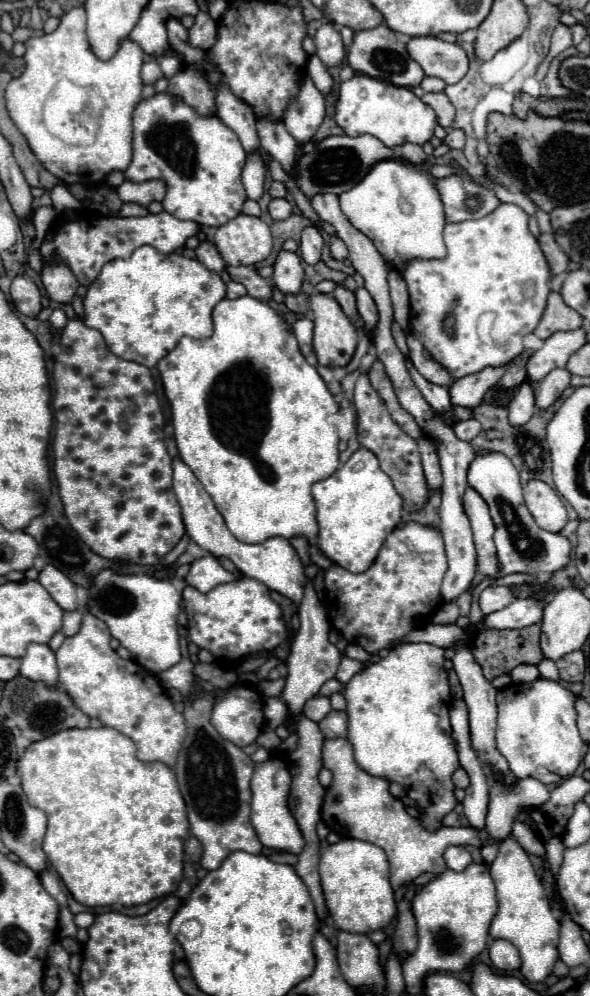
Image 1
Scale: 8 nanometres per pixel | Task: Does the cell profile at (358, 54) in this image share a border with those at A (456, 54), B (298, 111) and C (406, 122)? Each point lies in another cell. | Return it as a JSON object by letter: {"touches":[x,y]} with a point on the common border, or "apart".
{"A":{"touches":[414,59]},"B":"apart","C":{"touches":[384,80]}}

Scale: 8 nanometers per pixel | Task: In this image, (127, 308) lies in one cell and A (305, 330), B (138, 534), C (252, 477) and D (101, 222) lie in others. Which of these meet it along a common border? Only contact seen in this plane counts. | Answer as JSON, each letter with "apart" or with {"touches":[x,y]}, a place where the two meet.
{"A":"apart","B":{"touches":[110,347]},"C":{"touches":[193,336]},"D":{"touches":[129,256]}}

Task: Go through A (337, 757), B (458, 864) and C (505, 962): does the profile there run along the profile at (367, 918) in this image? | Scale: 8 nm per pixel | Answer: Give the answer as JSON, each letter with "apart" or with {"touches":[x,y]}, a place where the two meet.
{"A":{"touches":[381,849]},"B":"apart","C":"apart"}

